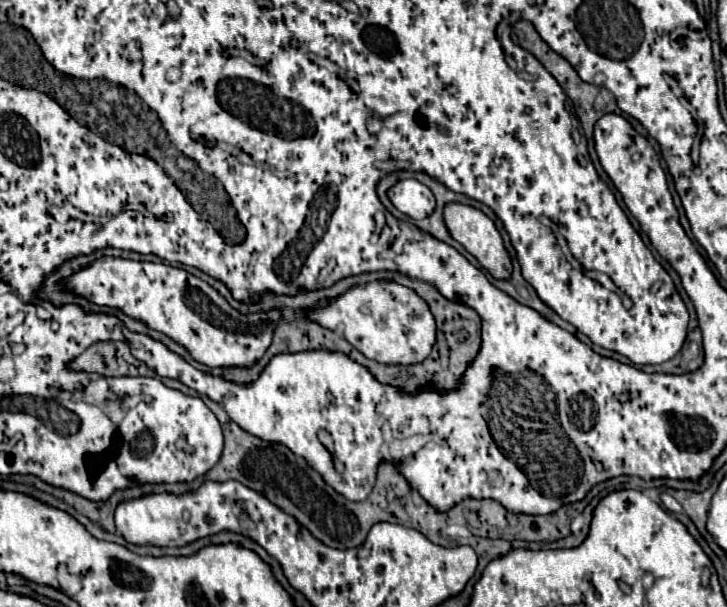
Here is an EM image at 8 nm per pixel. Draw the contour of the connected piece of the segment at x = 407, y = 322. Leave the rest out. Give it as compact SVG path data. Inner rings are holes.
M388 280L354 286L326 306L314 308L310 318L330 330L344 324L346 340L366 358L382 364L418 364L428 358L436 342L436 322L428 304L414 290Z

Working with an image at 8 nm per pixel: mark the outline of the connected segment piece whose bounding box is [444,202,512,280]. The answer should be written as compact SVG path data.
M452 202L444 208L444 220L446 220L446 226L448 226L452 238L458 240L480 262L482 268L486 268L498 280L510 280L512 278L512 260L510 260L504 244L502 244L502 236L496 230L494 222L484 212L480 212L472 206Z

